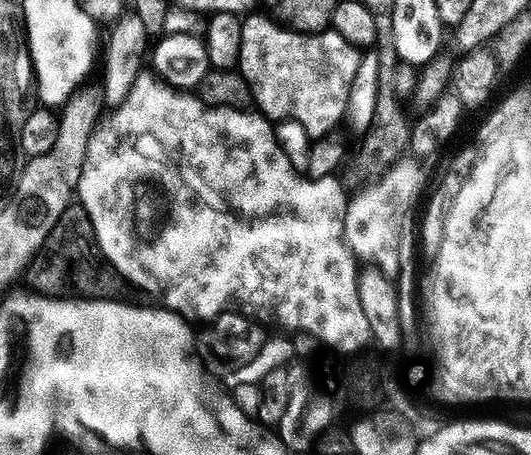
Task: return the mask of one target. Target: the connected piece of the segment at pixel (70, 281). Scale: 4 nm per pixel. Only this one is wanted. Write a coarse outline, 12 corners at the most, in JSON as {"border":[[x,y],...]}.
{"border":[[79,202],[54,223],[26,269],[41,296],[150,297],[102,254]]}

